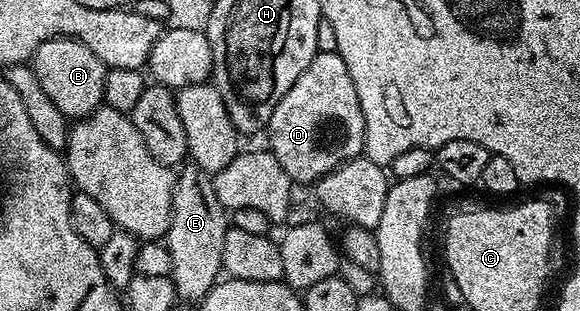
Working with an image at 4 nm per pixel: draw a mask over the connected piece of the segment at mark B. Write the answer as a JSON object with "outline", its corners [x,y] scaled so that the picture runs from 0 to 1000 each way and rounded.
{"outline":[[[86,125],[72,138],[57,180],[57,212],[64,260],[71,260],[71,286],[78,286],[78,302],[91,322],[91,338],[112,363],[117,386],[134,389],[159,370],[178,331],[178,289],[183,273],[186,219],[178,212],[178,199],[164,180],[147,145],[140,145],[134,125]]]}

